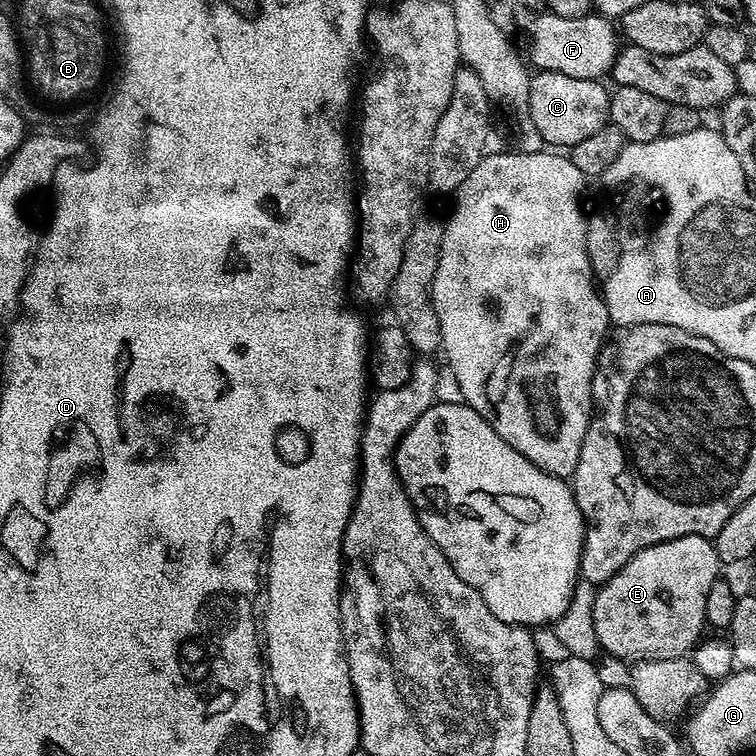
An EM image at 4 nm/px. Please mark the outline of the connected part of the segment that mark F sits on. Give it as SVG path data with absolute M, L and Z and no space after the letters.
M547 10L537 11L535 15L537 16L528 24L527 59L530 64L532 59L533 69L570 74L570 78L587 80L600 80L611 73L618 51L618 32L609 17L589 14L578 18L562 18Z

